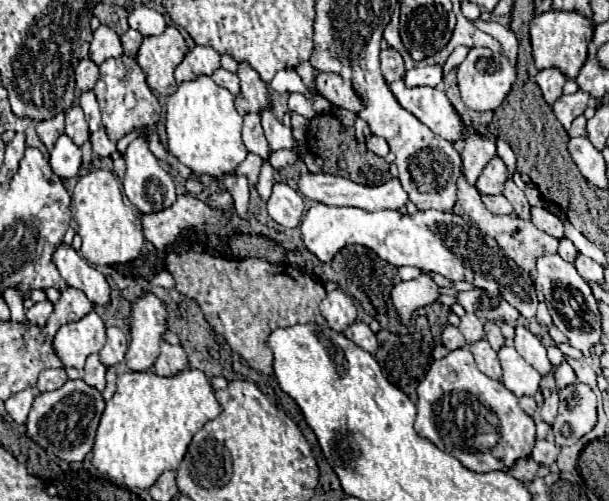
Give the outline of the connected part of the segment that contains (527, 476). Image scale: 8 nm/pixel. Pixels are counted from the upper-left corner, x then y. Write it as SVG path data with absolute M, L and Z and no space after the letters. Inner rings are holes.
M524 458L524 460L518 460L516 464L514 464L514 468L510 468L508 472L516 478L516 480L520 480L520 482L532 482L534 478L536 478L536 472L538 472L538 468L540 468L540 464L536 464L532 458Z

